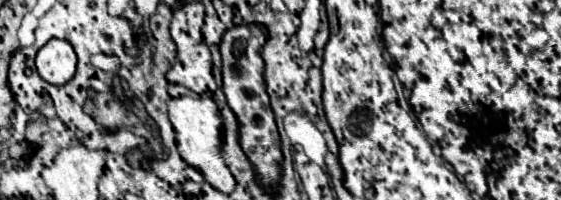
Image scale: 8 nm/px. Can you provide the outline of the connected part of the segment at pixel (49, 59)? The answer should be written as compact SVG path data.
M51 39L35 59L39 75L51 85L65 85L75 75L77 57L73 47L63 39Z

